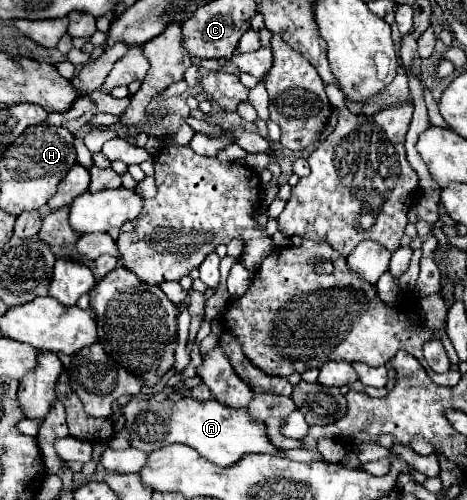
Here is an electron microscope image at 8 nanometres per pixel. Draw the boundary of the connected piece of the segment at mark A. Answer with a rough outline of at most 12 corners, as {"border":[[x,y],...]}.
{"border":[[217,401],[121,407],[129,445],[171,443],[219,467],[245,453],[279,455],[247,409]]}

